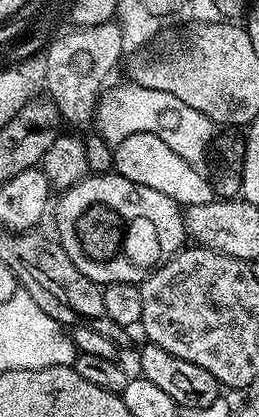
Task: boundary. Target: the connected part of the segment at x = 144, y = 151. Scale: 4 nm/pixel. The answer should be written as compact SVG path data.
M149 133L126 135L126 139L122 139L120 144L115 146L113 153L116 154L112 157L111 168L115 172L130 179L130 183L138 183L142 187L154 187L154 191L170 195L170 199L174 199L182 207L210 203L214 199L211 180L205 174L203 177L193 162L182 159L182 155L170 151L170 147L166 147L166 143L158 139L158 135Z

